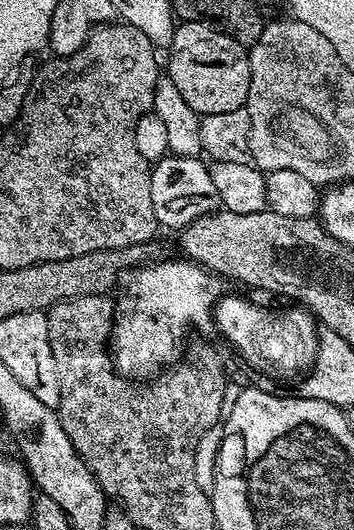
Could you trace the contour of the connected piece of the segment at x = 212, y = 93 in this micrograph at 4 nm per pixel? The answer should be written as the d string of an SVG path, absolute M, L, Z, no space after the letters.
M181 22L174 29L173 42L167 47L167 54L167 76L197 114L235 112L244 107L251 88L249 52L230 34L224 34L206 22Z

